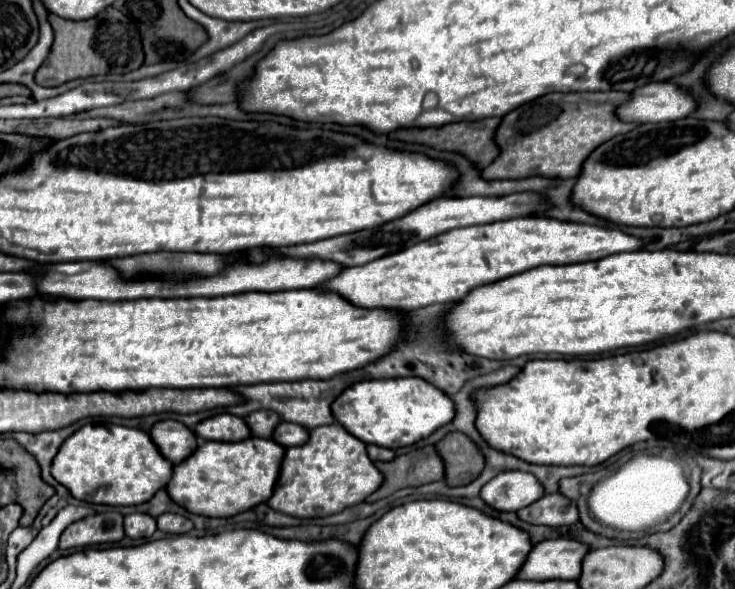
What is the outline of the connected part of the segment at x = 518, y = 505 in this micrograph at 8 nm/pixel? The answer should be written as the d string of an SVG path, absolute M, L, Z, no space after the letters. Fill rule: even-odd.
M502 471L492 481L488 481L480 497L498 511L518 511L544 495L542 483L524 471Z

